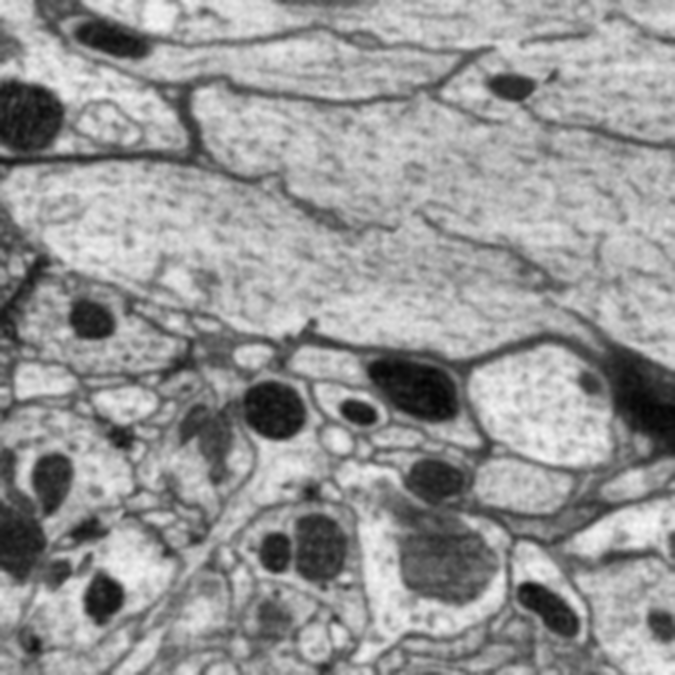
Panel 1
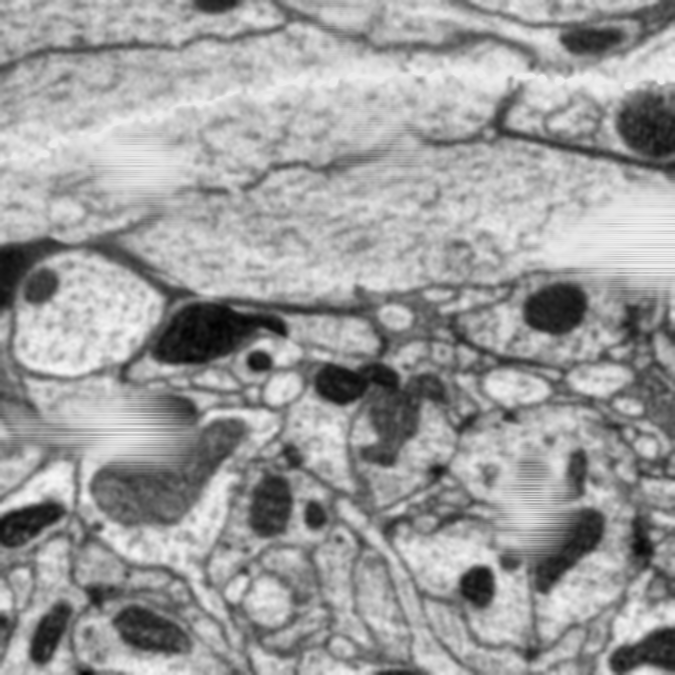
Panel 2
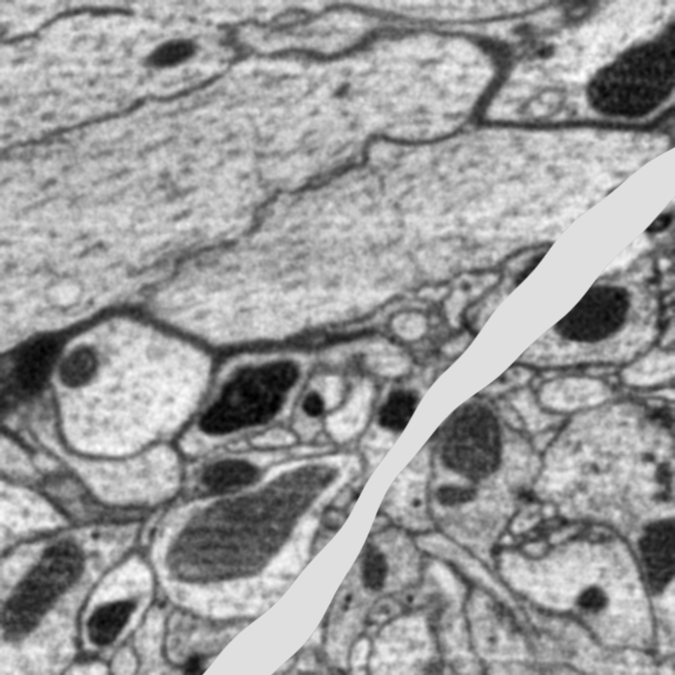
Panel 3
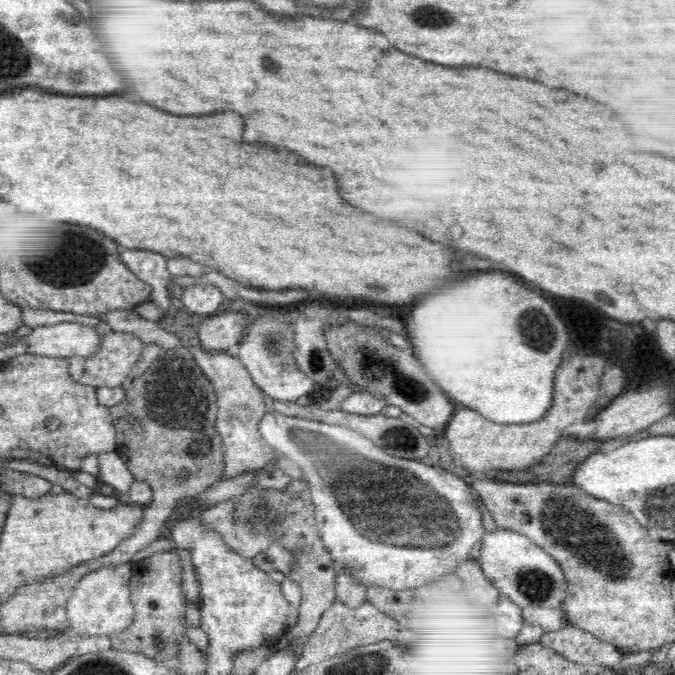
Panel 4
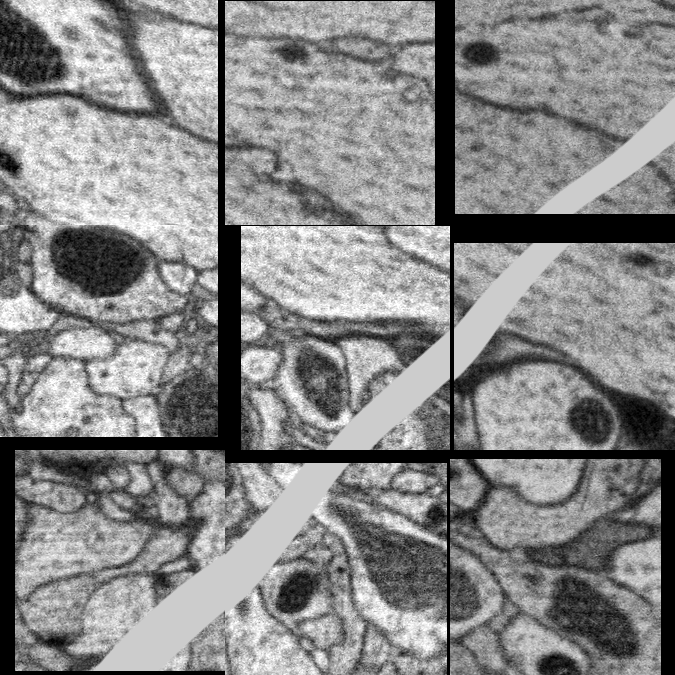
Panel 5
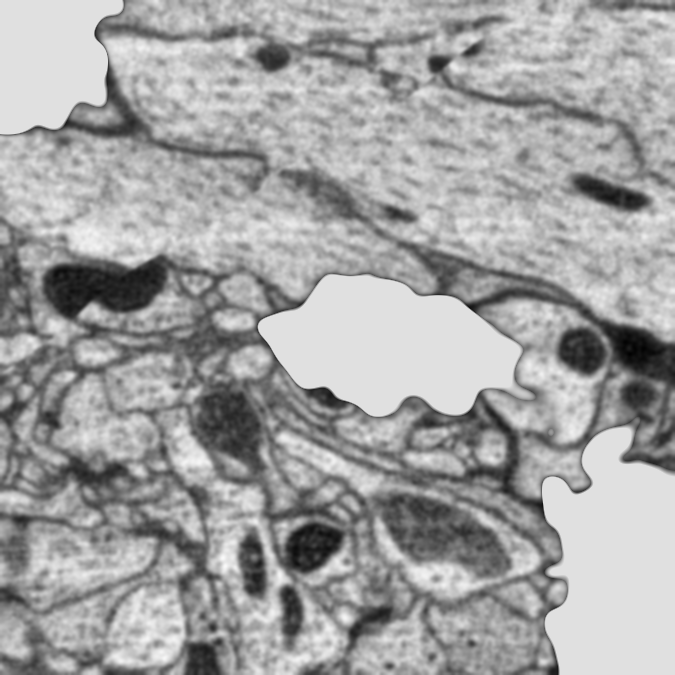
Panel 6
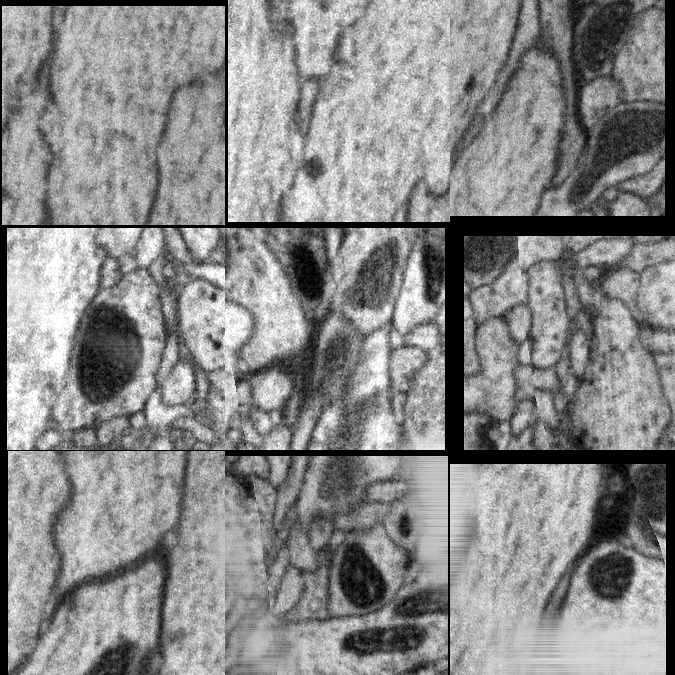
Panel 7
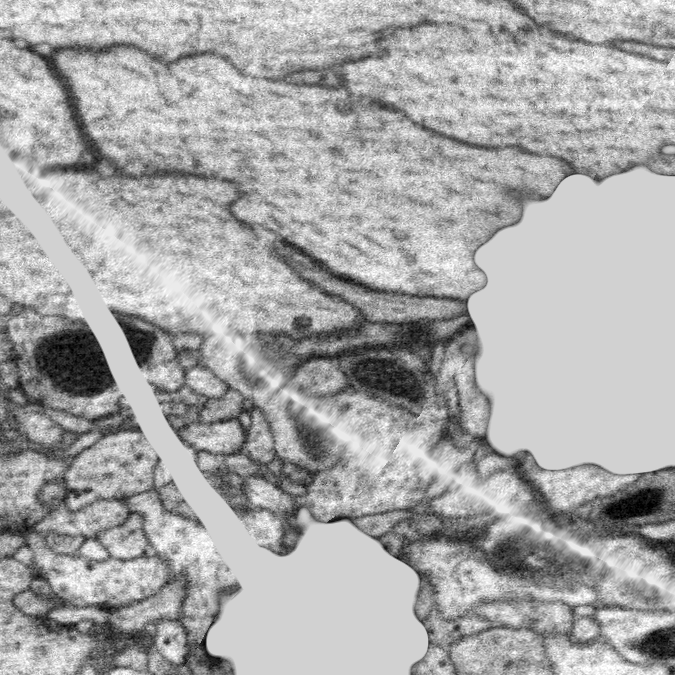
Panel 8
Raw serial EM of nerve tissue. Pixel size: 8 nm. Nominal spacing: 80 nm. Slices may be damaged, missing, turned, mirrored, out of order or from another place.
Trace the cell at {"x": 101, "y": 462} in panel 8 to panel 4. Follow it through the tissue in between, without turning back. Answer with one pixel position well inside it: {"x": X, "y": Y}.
{"x": 113, "y": 364}

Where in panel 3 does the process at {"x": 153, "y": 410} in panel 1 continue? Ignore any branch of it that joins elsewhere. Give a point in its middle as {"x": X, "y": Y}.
{"x": 570, "y": 394}

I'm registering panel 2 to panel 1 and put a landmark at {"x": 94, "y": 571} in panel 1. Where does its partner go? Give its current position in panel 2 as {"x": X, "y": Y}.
{"x": 487, "y": 573}

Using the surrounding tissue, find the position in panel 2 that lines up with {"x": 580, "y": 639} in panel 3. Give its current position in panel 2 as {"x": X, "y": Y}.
{"x": 460, "y": 619}

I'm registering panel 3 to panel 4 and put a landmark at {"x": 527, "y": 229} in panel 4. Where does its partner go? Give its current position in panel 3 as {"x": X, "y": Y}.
{"x": 96, "y": 264}

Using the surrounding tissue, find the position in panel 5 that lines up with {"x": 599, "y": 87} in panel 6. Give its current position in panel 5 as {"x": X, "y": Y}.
{"x": 600, "y": 99}

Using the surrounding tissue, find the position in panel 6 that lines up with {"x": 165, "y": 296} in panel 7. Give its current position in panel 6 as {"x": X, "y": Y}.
{"x": 174, "y": 332}

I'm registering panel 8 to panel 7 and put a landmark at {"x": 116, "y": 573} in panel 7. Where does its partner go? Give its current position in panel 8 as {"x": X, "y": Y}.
{"x": 87, "y": 119}

